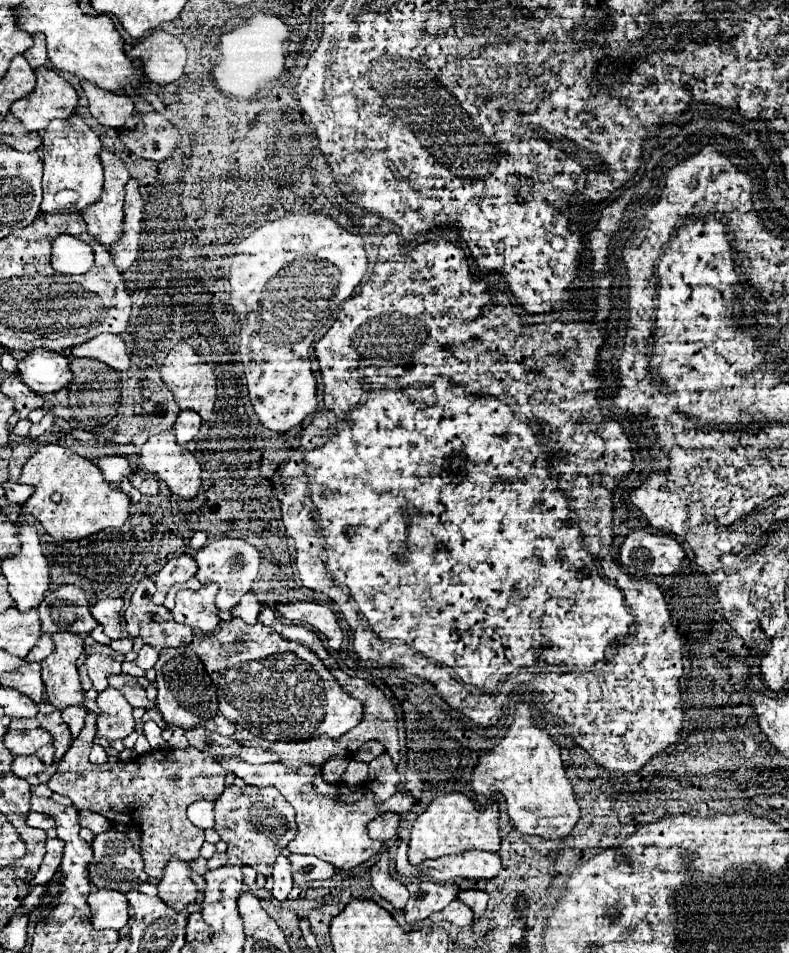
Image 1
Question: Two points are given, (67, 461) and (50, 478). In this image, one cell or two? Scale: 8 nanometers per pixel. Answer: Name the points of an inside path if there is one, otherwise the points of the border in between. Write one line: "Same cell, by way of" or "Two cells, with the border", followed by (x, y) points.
Same cell, by way of (51, 478)

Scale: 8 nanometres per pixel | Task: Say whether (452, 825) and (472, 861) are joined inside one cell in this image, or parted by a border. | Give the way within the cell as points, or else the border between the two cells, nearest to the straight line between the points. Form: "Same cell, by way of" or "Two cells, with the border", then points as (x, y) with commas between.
Two cells, with the border (414, 865), (422, 864), (425, 860), (441, 859), (450, 855), (464, 855), (468, 851), (499, 854)

